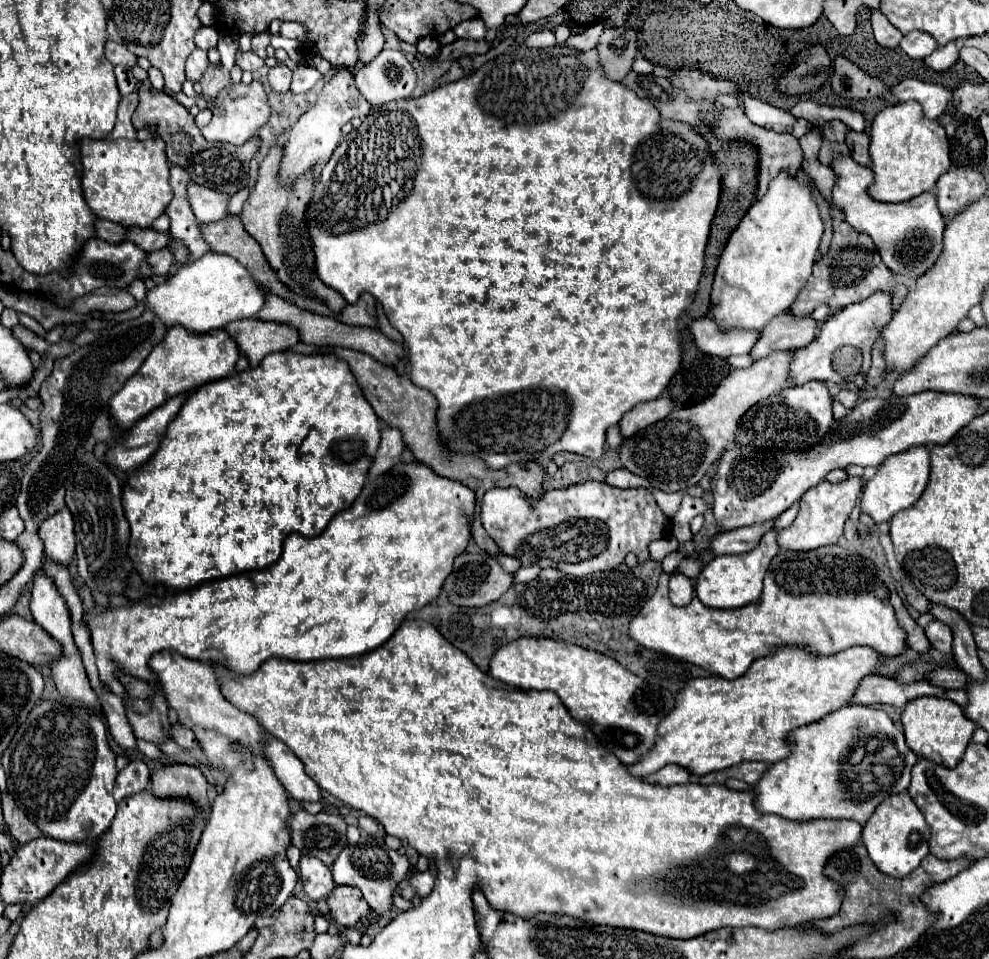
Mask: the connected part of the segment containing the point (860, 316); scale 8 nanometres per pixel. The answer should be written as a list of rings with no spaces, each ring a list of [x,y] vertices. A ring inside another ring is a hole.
[[[875,292],[863,302],[845,306],[843,310],[835,312],[821,324],[821,332],[817,338],[801,350],[795,350],[793,354],[793,366],[791,366],[791,378],[795,384],[805,384],[811,380],[821,380],[821,382],[851,382],[855,380],[857,374],[865,374],[871,366],[871,348],[877,340],[879,328],[883,328],[893,316],[893,296],[889,292]],[[847,346],[851,346],[851,356],[855,354],[857,358],[847,358]]]

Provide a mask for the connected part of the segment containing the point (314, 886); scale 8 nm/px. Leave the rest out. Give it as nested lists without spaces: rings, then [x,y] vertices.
[[[301,856],[299,868],[301,868],[303,890],[309,902],[319,902],[329,898],[329,894],[335,888],[331,870],[319,858],[313,858],[313,856]]]

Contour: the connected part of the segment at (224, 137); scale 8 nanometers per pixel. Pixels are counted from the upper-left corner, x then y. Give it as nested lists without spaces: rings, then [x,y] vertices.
[[[253,80],[251,84],[231,84],[227,88],[223,88],[217,98],[213,100],[213,118],[211,122],[201,130],[201,134],[207,138],[207,142],[229,142],[229,144],[243,144],[247,142],[269,118],[271,108],[267,104],[267,96],[265,90],[261,86],[261,82]]]

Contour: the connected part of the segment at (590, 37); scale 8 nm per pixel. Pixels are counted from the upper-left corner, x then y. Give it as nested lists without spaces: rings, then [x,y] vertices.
[[[593,24],[593,26],[589,26],[585,32],[581,32],[581,34],[577,34],[577,36],[571,36],[571,38],[565,42],[565,46],[573,48],[573,50],[581,50],[581,52],[591,50],[591,48],[595,48],[597,38],[601,36],[603,28],[605,28],[605,24]]]

